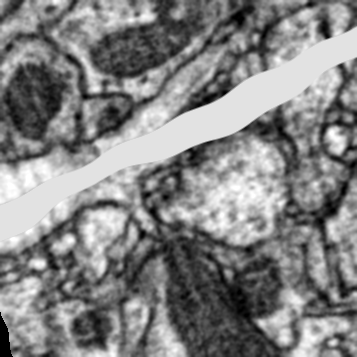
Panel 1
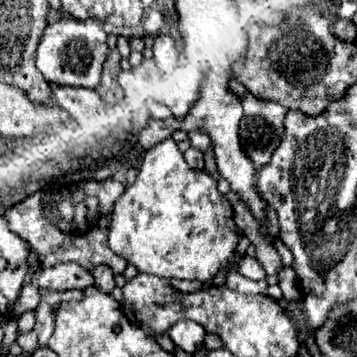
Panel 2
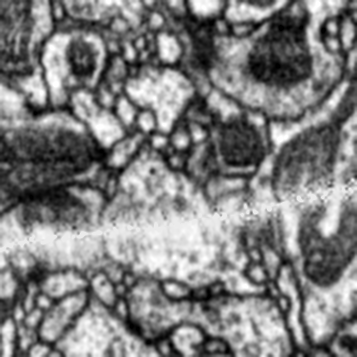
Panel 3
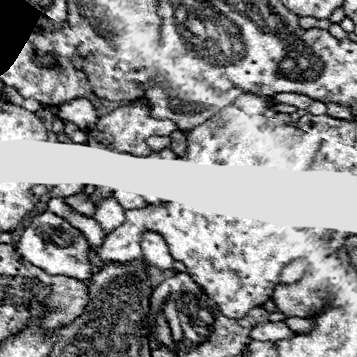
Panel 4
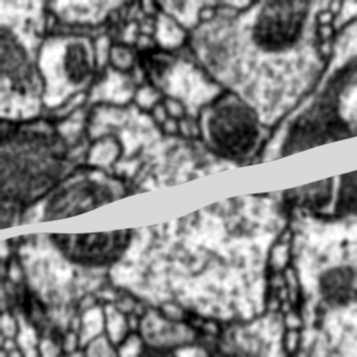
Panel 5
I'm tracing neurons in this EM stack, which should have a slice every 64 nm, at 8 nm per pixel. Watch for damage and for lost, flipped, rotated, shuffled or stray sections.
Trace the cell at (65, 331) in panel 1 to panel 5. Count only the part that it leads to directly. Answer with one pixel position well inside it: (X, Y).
(67, 63)

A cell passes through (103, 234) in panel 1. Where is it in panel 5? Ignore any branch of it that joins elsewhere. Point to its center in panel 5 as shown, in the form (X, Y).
(178, 79)

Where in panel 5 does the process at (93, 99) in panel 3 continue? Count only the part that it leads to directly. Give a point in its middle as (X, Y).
(203, 239)

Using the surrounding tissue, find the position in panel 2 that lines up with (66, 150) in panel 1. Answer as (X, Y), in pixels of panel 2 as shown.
(243, 76)

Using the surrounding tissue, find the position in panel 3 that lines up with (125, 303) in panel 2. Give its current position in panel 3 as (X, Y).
(125, 306)

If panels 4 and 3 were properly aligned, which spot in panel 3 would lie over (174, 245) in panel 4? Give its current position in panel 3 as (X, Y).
(127, 178)

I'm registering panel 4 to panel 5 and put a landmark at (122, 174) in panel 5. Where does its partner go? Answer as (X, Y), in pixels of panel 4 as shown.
(172, 270)

